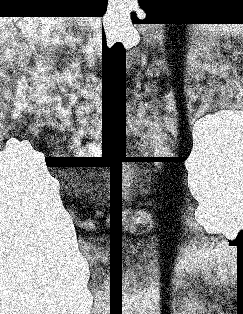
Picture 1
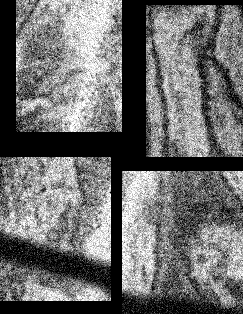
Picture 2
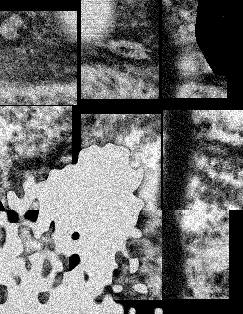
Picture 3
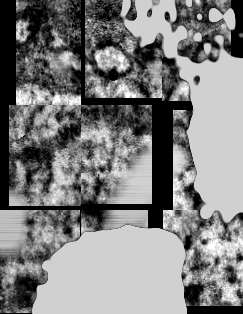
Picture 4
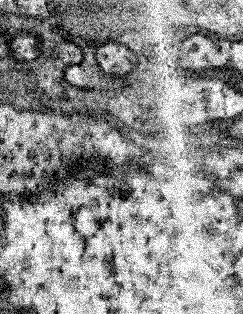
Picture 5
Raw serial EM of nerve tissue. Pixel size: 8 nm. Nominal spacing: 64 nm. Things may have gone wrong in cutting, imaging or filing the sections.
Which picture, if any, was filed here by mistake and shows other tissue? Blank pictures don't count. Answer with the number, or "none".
2

